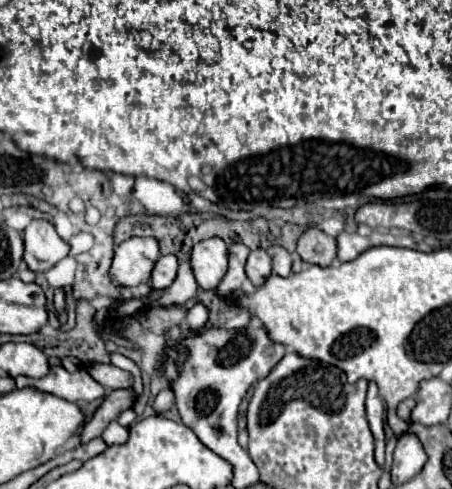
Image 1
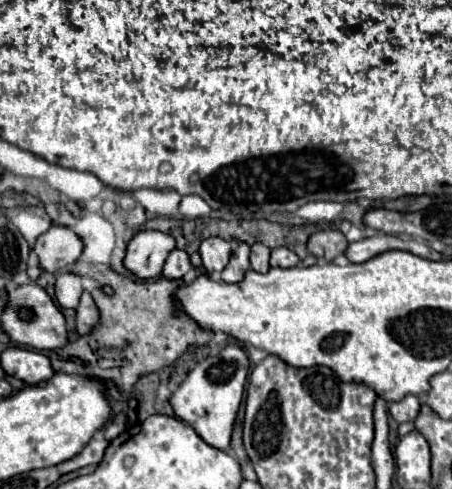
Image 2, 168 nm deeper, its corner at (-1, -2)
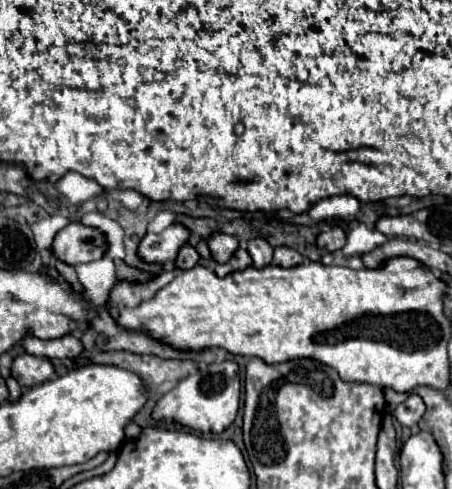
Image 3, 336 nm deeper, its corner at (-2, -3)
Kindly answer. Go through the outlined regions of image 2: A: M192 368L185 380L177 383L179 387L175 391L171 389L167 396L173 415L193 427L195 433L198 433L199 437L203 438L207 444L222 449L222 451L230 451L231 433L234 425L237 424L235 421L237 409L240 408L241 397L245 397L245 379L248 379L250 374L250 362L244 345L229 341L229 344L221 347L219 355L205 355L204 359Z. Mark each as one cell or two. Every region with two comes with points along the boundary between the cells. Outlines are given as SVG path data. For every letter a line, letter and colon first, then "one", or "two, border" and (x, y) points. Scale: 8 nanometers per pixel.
A: one

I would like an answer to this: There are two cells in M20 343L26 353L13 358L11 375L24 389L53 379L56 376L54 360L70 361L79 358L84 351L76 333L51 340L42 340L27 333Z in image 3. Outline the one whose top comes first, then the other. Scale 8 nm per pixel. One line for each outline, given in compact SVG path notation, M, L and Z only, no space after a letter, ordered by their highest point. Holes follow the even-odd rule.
M27 333L20 343L26 353L51 360L70 361L74 358L79 358L84 351L82 342L76 333L68 333L62 338L51 340L42 340L31 333Z
M24 353L13 359L11 375L24 389L47 382L56 376L54 360L49 358Z

